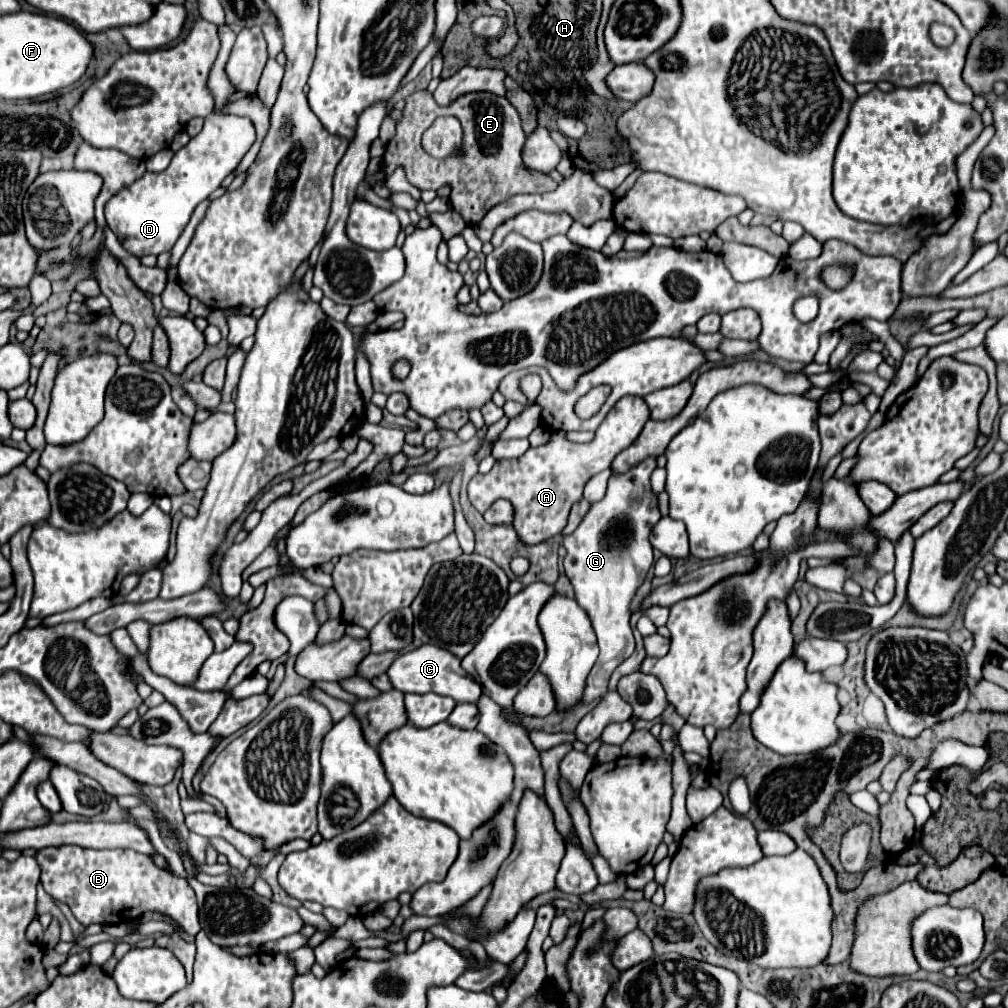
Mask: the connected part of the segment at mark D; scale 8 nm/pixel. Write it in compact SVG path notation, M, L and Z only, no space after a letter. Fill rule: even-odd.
M210 114L204 120L200 134L204 134L204 130L212 130L212 134L232 134L232 140L190 140L174 154L170 166L164 172L144 172L142 178L106 202L104 214L108 226L116 232L122 246L136 258L144 254L158 256L160 252L170 252L188 224L194 208L206 200L210 192L220 188L222 180L240 164L256 140L252 120L242 116Z

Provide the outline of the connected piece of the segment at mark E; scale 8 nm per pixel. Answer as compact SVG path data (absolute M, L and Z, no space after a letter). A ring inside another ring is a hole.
M418 90L406 98L402 120L396 124L396 136L386 144L382 172L386 178L402 166L406 178L418 190L438 190L444 184L452 188L450 204L466 220L468 226L476 226L490 208L508 200L514 194L538 194L556 190L556 182L548 174L528 170L520 158L524 146L524 130L516 108L502 96L490 92L470 92L456 98L448 106L438 106L430 92ZM438 116L456 116L462 124L462 144L458 154L448 158L432 158L420 144L426 128Z

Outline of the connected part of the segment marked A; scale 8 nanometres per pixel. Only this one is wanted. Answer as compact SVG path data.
M620 398L598 426L596 438L590 444L574 444L564 438L564 432L552 432L548 444L528 448L526 454L514 460L496 460L488 474L476 474L468 484L468 498L480 514L500 498L510 500L515 511L513 525L520 540L527 545L540 544L564 530L570 506L582 498L586 480L610 468L616 454L638 438L648 418L650 410L644 398Z

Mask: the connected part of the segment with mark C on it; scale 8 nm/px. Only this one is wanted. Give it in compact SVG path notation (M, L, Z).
M424 644L412 652L404 652L400 654L400 658L396 658L392 662L392 666L388 668L388 678L392 682L392 686L400 692L412 692L412 694L424 694L424 692L436 692L440 696L450 696L456 702L478 702L482 688L476 680L468 678L468 674L464 672L464 668L460 666L460 658L456 658L452 652L440 648L440 646L432 646L432 644Z

